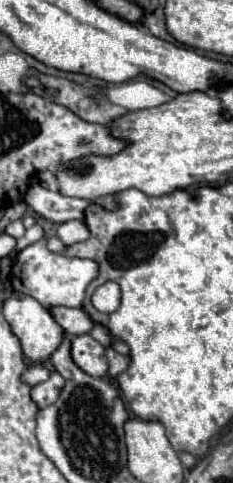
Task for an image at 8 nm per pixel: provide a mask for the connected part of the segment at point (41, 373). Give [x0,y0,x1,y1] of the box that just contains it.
[22,364,50,386]

